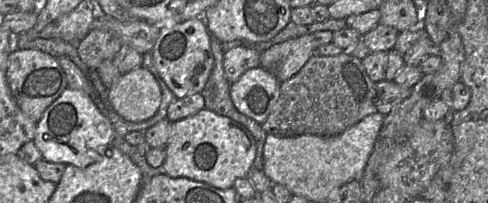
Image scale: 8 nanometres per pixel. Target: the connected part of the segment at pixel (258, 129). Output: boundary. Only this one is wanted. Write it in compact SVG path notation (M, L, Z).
M210 34L210 40L214 64L209 79L204 89L201 91L205 100L205 108L219 115L226 116L247 127L253 135L256 143L256 156L253 162L253 168L263 171L263 153L267 133L263 130L260 123L240 113L234 106L230 96L231 84L227 80L224 71L222 42L220 42L220 40L212 34Z

